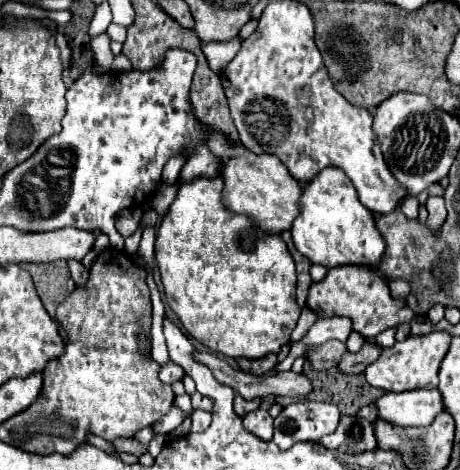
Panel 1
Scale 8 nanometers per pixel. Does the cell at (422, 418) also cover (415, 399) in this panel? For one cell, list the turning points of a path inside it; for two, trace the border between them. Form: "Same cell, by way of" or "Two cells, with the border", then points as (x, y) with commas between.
Same cell, by way of (411, 407)

